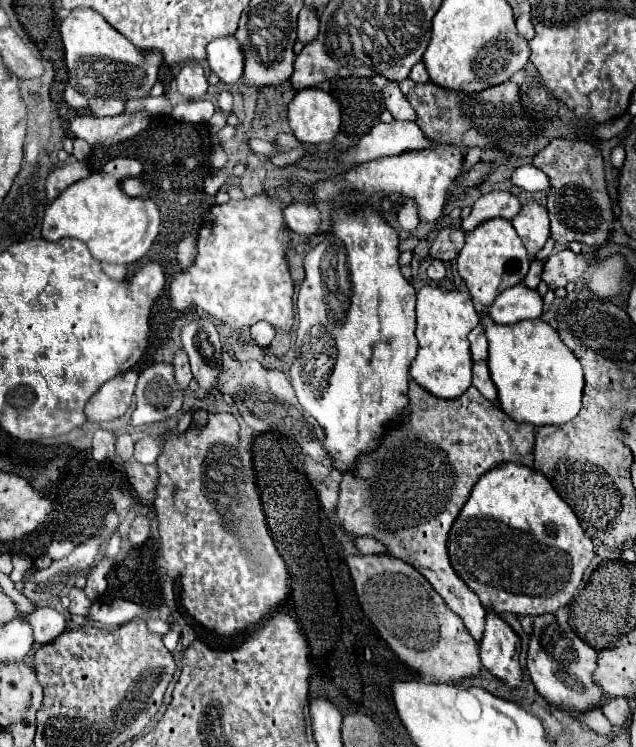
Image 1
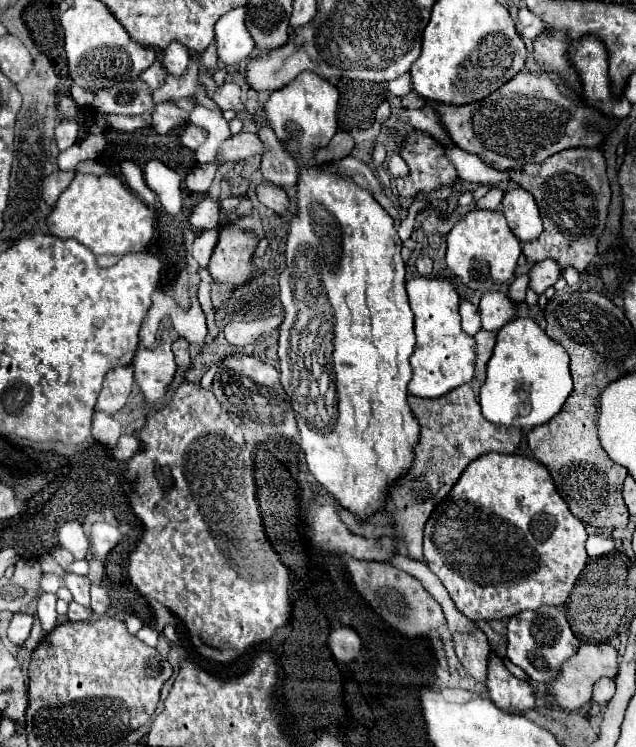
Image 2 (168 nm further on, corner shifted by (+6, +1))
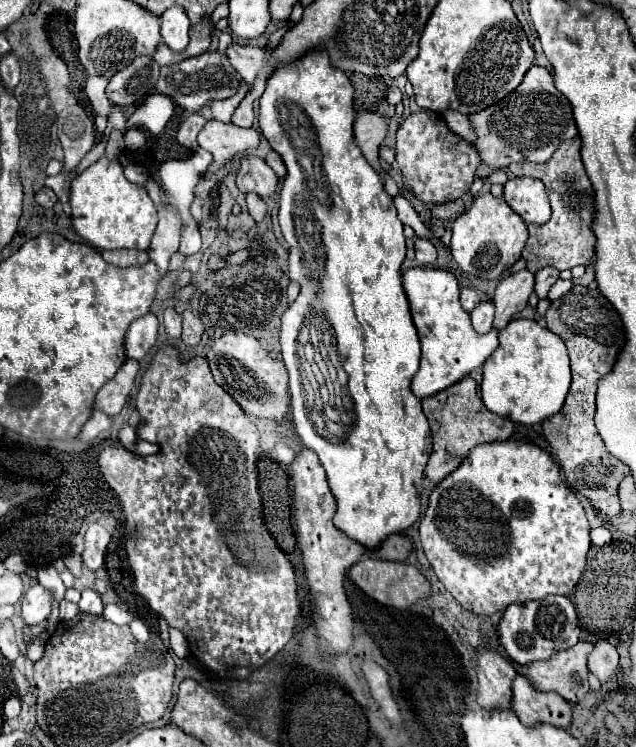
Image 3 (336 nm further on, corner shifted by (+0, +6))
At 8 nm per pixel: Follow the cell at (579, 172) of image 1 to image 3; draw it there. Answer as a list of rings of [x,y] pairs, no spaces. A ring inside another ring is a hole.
[[[573,138],[561,142],[561,146],[553,152],[553,156],[545,164],[531,164],[531,162],[517,162],[509,166],[513,176],[533,176],[541,178],[547,186],[547,196],[551,202],[551,218],[541,224],[529,224],[529,240],[523,248],[523,258],[527,262],[529,272],[537,272],[545,266],[553,266],[557,270],[569,270],[577,264],[587,266],[595,256],[595,236],[589,228],[593,220],[593,188],[585,174],[579,156],[581,140]]]

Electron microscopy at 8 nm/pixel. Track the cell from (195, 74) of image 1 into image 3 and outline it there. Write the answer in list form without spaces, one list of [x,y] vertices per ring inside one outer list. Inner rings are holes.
[[[171,6],[171,10],[165,10],[161,14],[161,38],[169,48],[177,52],[185,50],[189,44],[189,30],[191,22],[181,6]]]

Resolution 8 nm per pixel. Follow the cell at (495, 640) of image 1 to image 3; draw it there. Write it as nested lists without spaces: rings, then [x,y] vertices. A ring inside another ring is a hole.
[[[521,676],[513,682],[513,712],[529,728],[537,724],[569,728],[573,722],[573,708],[565,698],[557,692],[535,692]]]

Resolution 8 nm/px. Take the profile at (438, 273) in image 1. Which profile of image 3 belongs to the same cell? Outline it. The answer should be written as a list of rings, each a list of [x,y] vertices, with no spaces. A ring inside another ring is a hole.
[[[417,238],[415,240],[415,260],[421,266],[431,266],[435,262],[435,258],[437,258],[437,248],[429,240]]]

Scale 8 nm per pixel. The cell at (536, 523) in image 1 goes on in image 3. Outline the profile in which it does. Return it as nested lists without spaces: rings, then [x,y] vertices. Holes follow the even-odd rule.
[[[503,440],[503,442],[475,446],[469,452],[469,456],[463,460],[463,464],[457,470],[453,470],[449,476],[445,476],[433,488],[433,492],[429,494],[429,504],[427,504],[425,516],[421,518],[419,532],[421,532],[421,542],[423,542],[425,556],[427,556],[429,564],[431,564],[431,568],[435,570],[437,578],[441,580],[441,584],[453,594],[453,598],[465,610],[471,610],[471,612],[481,614],[481,616],[491,616],[495,612],[503,612],[513,602],[521,604],[525,600],[541,600],[545,596],[549,596],[549,594],[569,596],[571,590],[573,590],[573,586],[579,582],[579,578],[581,578],[581,574],[585,570],[587,550],[591,546],[591,540],[589,540],[589,522],[587,522],[585,510],[579,504],[577,496],[561,480],[561,470],[557,466],[557,462],[545,450],[541,450],[537,444],[531,444],[531,442],[515,442],[515,440]]]

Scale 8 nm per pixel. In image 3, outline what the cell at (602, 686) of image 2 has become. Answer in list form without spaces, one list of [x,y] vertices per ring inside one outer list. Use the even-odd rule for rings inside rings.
[[[599,638],[599,640],[595,640],[595,646],[593,646],[593,650],[591,650],[589,658],[587,658],[587,664],[589,664],[589,670],[601,682],[607,682],[617,672],[619,654],[617,654],[615,646],[607,638]]]

